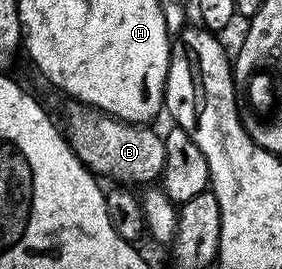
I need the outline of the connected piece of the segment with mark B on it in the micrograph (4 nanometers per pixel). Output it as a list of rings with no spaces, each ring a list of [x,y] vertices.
[[[68,101],[68,106],[63,110],[63,118],[67,121],[65,125],[65,137],[71,146],[72,152],[87,165],[88,170],[96,176],[104,179],[116,178],[119,184],[135,184],[131,182],[147,182],[143,184],[155,184],[162,179],[163,169],[165,168],[165,144],[164,135],[158,134],[147,124],[138,122],[122,122],[119,118],[112,118],[102,112],[94,112],[92,109],[74,101]]]

